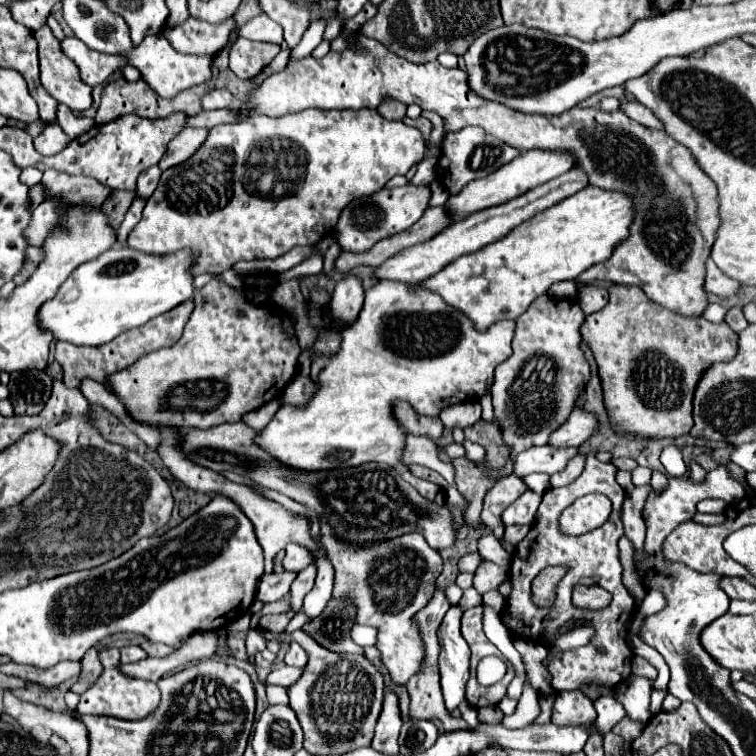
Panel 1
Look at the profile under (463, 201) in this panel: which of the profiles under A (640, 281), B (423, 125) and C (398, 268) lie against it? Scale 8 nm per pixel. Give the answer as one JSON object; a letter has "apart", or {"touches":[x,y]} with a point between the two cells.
{"A":{"touches":[555,149]},"B":"apart","C":{"touches":[516,195]}}

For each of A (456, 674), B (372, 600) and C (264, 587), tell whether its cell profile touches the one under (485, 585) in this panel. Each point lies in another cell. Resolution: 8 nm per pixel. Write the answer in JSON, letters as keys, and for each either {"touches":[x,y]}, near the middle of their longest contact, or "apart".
{"A":"apart","B":"apart","C":"apart"}

